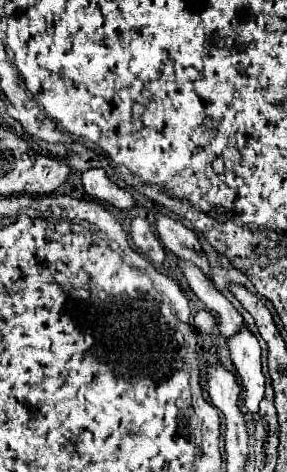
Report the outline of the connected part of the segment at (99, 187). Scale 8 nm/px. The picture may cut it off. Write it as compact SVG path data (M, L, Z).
M92 168L88 172L82 174L82 182L86 186L86 192L92 196L92 198L98 198L98 200L104 200L108 204L112 204L114 208L120 208L120 210L132 210L136 206L136 200L132 198L130 192L118 188L102 168Z

